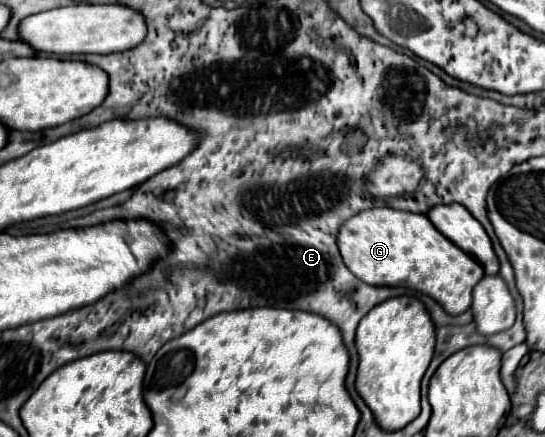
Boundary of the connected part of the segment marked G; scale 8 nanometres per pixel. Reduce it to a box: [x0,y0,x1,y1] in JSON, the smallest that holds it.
[337,206,485,314]

